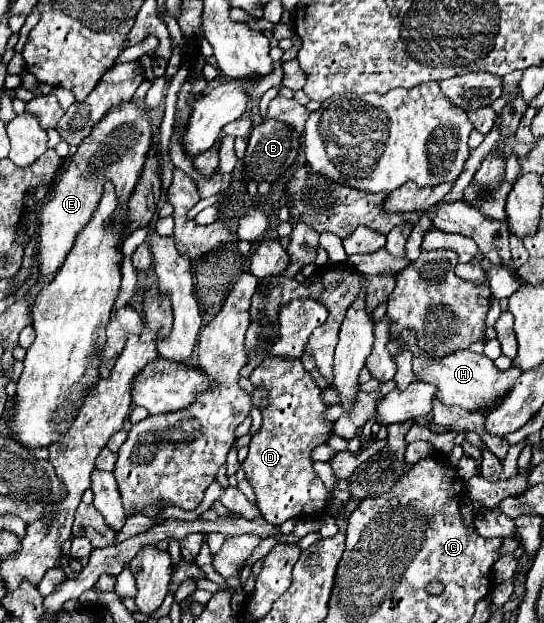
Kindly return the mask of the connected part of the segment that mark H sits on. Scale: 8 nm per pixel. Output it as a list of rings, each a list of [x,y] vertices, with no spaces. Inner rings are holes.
[[[403,332],[401,340],[405,342],[407,350],[413,352],[415,360],[413,360],[413,370],[419,376],[419,380],[435,384],[437,386],[437,396],[443,404],[447,406],[461,406],[463,410],[493,410],[495,406],[499,406],[499,402],[503,402],[503,398],[507,398],[507,394],[511,392],[511,386],[515,384],[515,380],[519,378],[521,370],[519,368],[509,368],[509,370],[497,370],[493,360],[489,360],[483,354],[475,354],[471,350],[457,350],[455,354],[443,358],[443,360],[431,360],[423,354],[419,354],[417,346],[415,346],[415,332]]]

